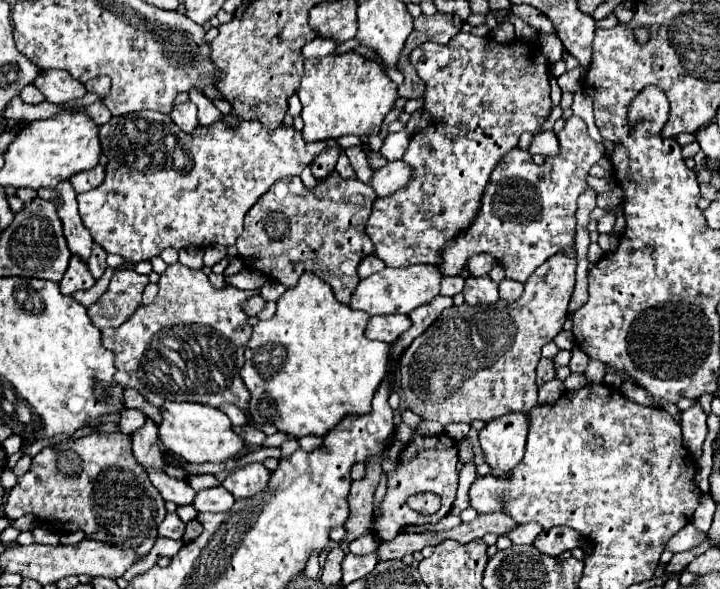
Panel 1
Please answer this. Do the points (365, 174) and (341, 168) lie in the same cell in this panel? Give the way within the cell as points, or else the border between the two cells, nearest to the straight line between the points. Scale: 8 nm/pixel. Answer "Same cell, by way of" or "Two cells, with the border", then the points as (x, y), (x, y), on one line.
Two cells, with the border (343, 153), (348, 157), (348, 160), (350, 161), (350, 164), (352, 165), (354, 172), (356, 173), (356, 177)

